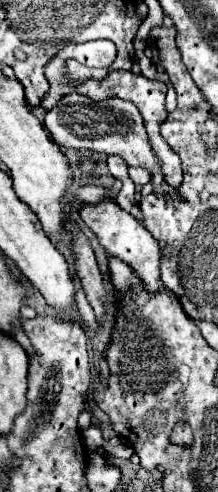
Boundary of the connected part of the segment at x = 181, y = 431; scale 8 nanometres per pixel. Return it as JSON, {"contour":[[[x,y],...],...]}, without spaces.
{"contour":[[[181,420],[173,432],[171,432],[171,444],[177,444],[177,446],[191,446],[193,444],[193,432],[191,432],[191,426]]]}

